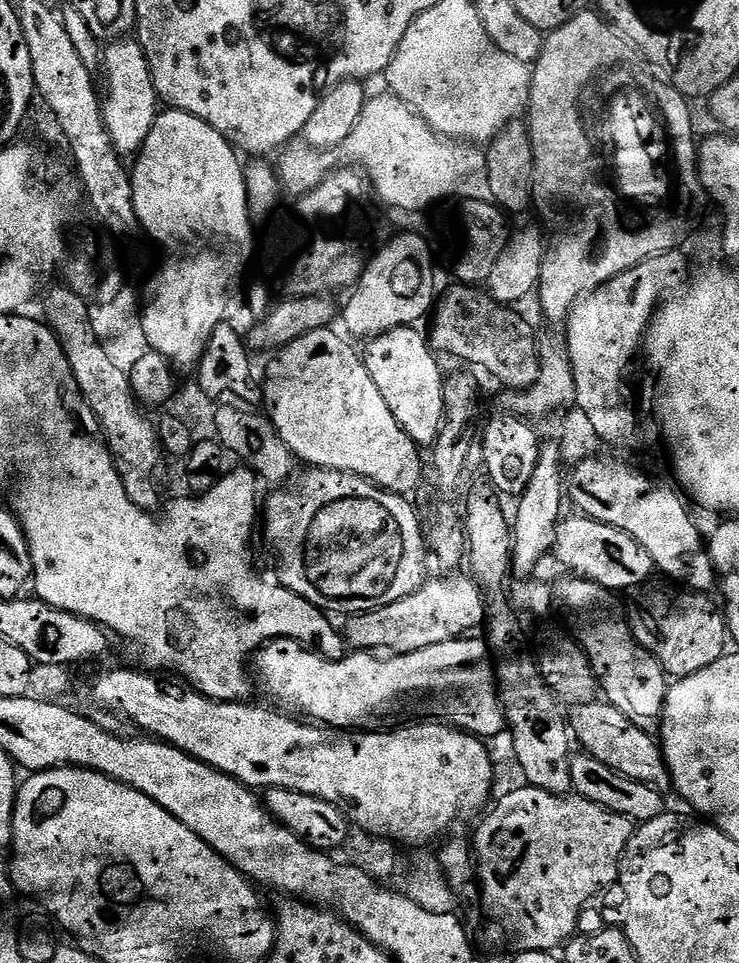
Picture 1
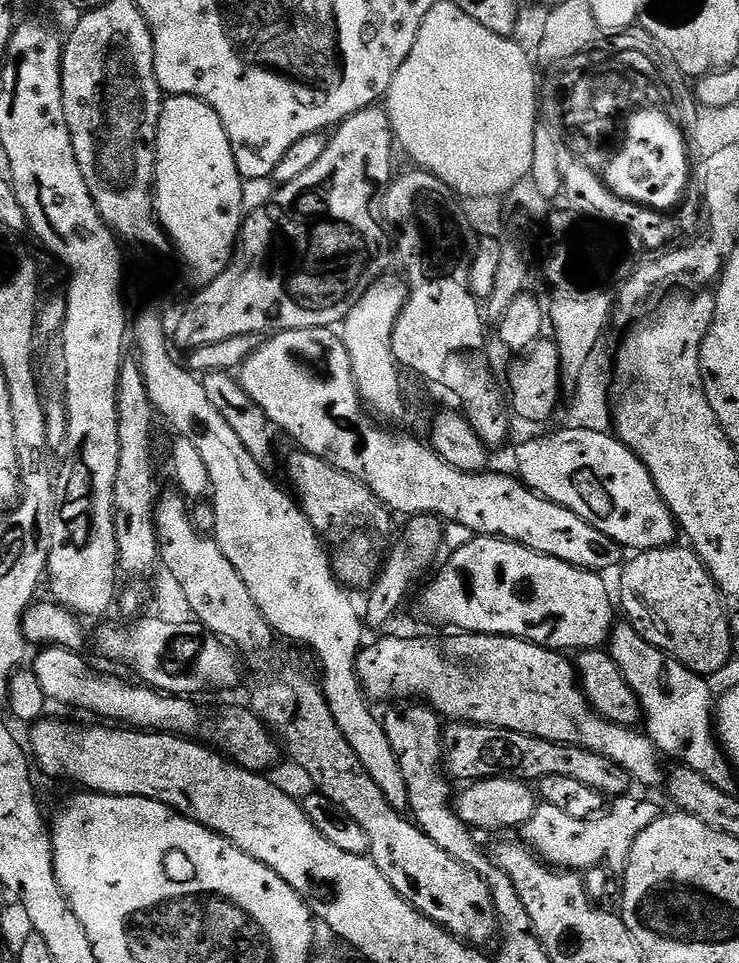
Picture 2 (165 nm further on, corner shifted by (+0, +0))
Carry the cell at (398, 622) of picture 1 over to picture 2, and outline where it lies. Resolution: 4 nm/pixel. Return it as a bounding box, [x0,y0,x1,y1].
[420,535,618,654]

